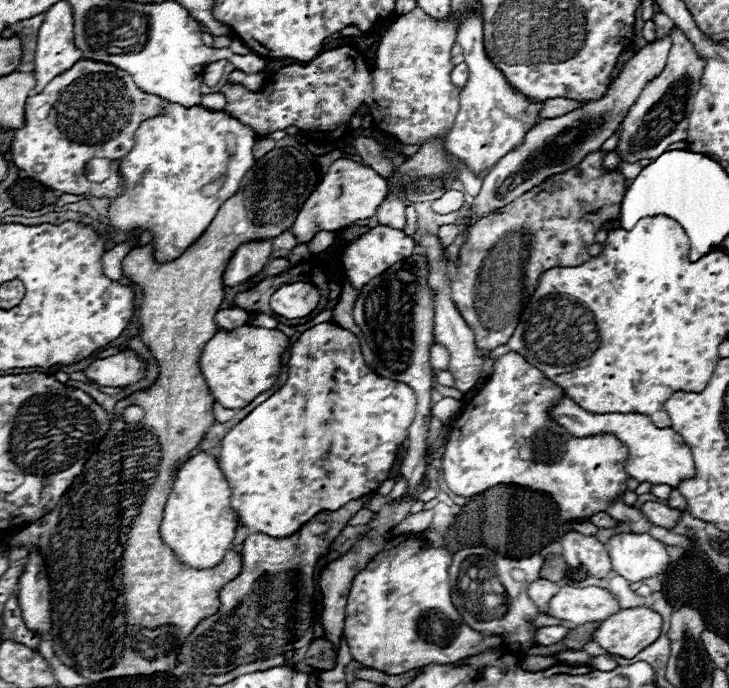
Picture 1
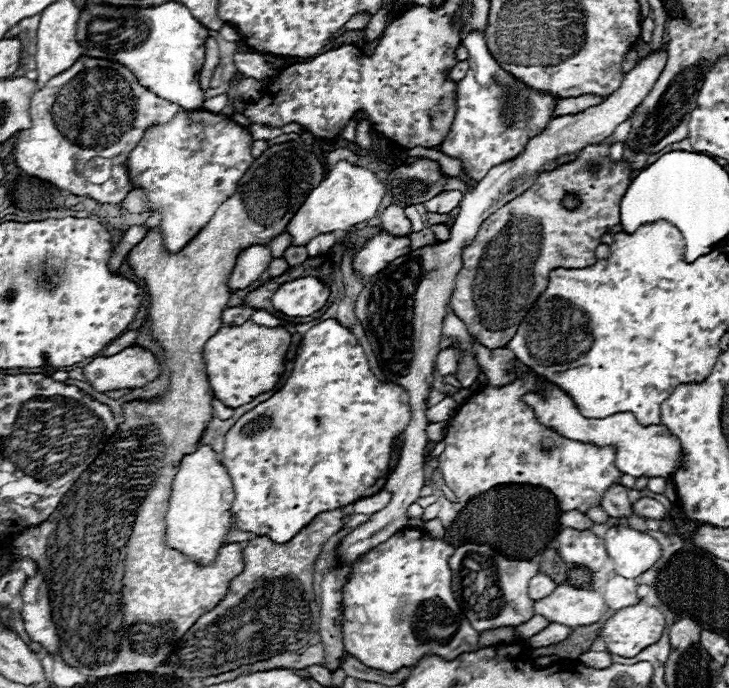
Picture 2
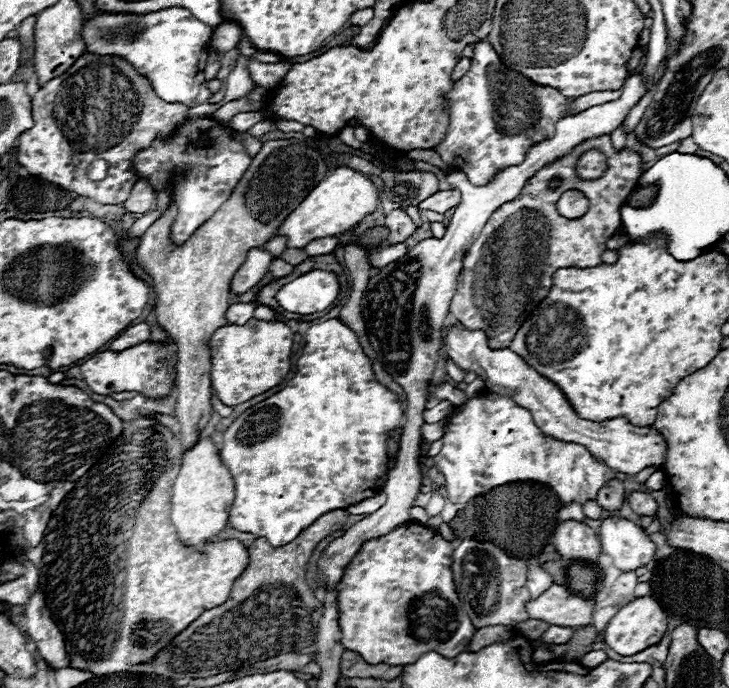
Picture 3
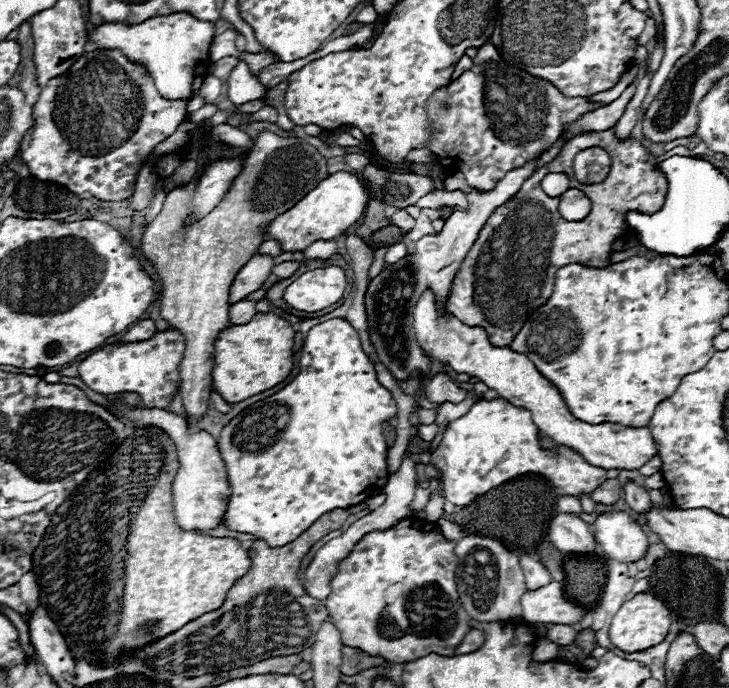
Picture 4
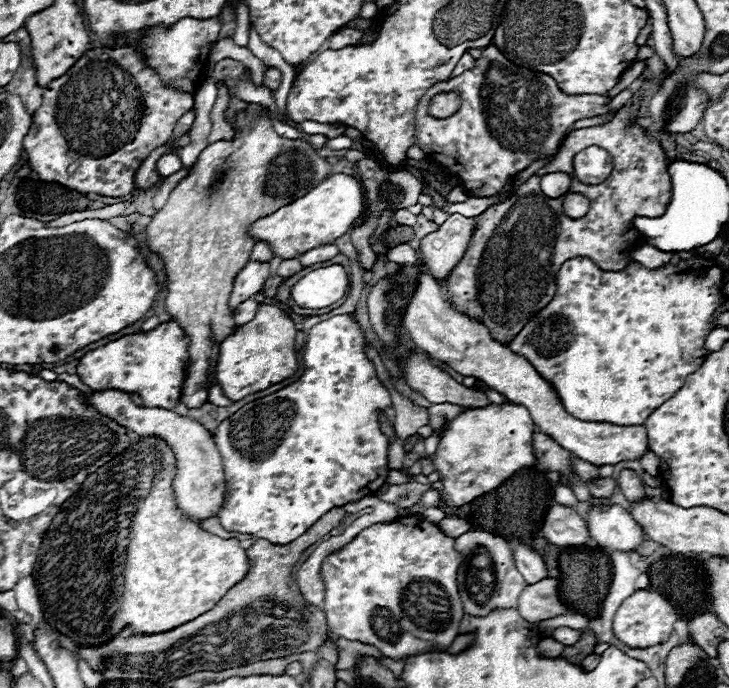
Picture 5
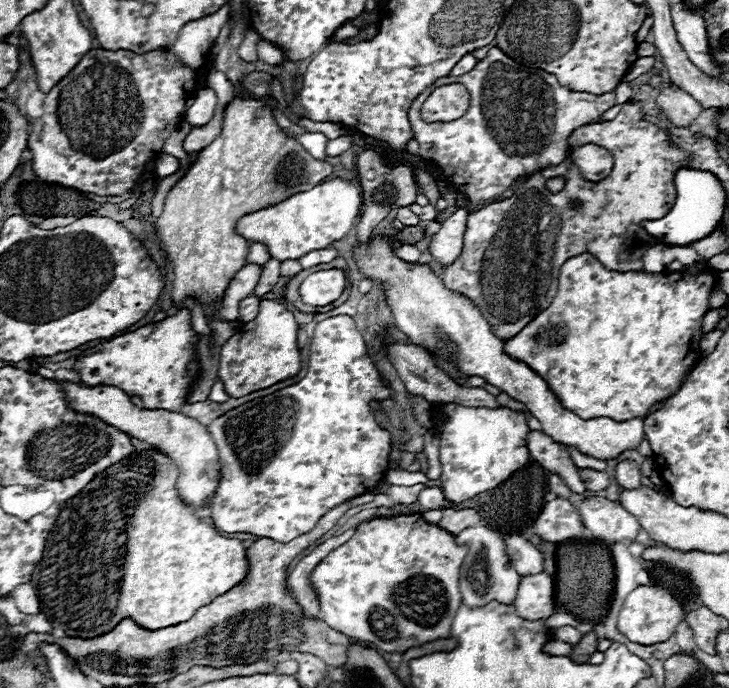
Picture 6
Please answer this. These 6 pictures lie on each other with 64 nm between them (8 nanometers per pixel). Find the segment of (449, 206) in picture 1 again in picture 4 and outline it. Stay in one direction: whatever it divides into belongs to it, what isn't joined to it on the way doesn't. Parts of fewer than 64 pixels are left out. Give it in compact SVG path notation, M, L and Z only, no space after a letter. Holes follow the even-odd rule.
M434 190L430 194L426 194L426 198L420 198L416 202L416 206L432 208L432 210L440 210L442 206L450 206L450 208L454 208L454 206L466 207L467 204L466 194L461 190Z

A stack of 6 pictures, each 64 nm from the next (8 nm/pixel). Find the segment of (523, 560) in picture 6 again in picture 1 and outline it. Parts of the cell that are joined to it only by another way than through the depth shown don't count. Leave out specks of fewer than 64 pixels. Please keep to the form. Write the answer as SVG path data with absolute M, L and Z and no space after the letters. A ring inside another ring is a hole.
M538 578L538 580L534 580L534 582L530 584L528 596L530 596L530 600L538 606L538 610L540 610L542 614L548 614L548 612L550 612L550 610L548 610L548 602L550 602L550 598L552 598L558 590L560 590L558 584L554 584L554 582L550 582L550 580Z

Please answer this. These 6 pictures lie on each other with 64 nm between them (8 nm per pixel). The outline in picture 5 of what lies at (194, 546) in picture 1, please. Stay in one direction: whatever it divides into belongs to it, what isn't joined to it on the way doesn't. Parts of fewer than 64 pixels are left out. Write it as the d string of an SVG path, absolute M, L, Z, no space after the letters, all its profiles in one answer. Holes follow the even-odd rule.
M102 390L94 392L92 396L86 396L90 406L94 406L100 414L106 414L108 418L114 418L120 426L126 426L134 430L138 436L160 436L170 444L176 456L176 468L178 474L174 478L174 496L178 508L194 522L204 522L206 518L212 518L218 514L220 506L224 504L226 496L226 478L224 478L224 466L220 452L216 448L214 436L198 422L186 416L178 416L172 410L164 408L140 408L132 404L130 396L120 390Z

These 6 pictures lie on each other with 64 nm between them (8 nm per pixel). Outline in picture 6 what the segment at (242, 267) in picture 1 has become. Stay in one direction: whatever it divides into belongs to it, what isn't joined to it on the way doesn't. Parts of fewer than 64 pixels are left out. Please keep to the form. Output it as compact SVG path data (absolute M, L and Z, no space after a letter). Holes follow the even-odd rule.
M246 264L242 270L238 270L238 274L232 278L228 290L226 290L226 298L222 302L222 318L226 320L236 320L238 318L238 304L252 296L258 280L262 276L262 266L258 264Z

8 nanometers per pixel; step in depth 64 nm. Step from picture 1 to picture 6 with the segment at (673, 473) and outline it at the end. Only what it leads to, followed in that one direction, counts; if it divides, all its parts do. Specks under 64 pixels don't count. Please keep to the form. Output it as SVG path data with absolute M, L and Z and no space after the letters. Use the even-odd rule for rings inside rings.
M374 240L372 244L358 246L354 250L358 268L364 278L380 278L386 290L386 302L394 314L396 326L410 336L416 346L422 346L430 352L444 352L446 342L442 342L436 332L448 336L450 342L456 344L456 352L452 354L452 362L466 376L480 376L488 384L496 386L500 392L506 392L516 402L522 402L528 412L540 422L542 432L554 438L564 446L574 446L582 454L592 456L596 460L612 460L618 458L626 450L638 450L644 440L644 420L634 418L628 422L614 422L610 418L592 418L582 420L570 410L566 410L550 386L524 362L510 358L504 352L504 342L498 340L486 318L482 318L480 310L460 294L454 294L444 288L442 280L430 266L406 264L394 256L394 246L388 240Z

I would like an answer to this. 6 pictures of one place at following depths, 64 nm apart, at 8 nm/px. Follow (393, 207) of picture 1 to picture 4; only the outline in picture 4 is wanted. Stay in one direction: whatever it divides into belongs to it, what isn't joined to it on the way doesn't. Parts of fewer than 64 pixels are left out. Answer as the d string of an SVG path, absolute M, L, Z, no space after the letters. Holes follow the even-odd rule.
M398 210L398 212L394 212L394 214L390 216L390 222L392 222L394 226L398 226L404 234L408 234L408 232L414 228L414 218L412 218L406 210Z

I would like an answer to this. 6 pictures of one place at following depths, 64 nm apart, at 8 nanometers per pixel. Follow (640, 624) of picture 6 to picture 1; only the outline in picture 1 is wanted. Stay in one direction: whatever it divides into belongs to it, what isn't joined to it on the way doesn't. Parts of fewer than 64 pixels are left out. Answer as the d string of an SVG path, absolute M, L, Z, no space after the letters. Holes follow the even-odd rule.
M646 606L628 608L602 620L592 640L598 642L598 646L608 654L634 658L640 650L650 646L660 636L660 628L662 616L654 610Z

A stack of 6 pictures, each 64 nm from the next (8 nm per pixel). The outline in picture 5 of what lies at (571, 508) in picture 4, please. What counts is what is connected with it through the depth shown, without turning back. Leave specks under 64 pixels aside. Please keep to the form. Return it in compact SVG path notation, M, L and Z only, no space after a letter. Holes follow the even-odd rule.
M556 486L554 502L562 504L562 506L570 506L570 508L576 508L578 506L578 500L576 500L574 492L570 488L566 488L566 486Z

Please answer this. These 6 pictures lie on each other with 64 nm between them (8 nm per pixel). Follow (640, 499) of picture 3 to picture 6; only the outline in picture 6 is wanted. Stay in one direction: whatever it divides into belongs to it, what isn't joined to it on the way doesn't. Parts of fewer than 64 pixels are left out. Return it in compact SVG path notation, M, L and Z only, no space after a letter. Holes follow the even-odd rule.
M624 460L624 462L620 462L620 464L616 466L614 478L616 478L616 482L618 482L622 488L636 490L636 488L640 486L640 478L642 478L642 476L640 476L640 470L638 470L638 466L636 466L634 462Z

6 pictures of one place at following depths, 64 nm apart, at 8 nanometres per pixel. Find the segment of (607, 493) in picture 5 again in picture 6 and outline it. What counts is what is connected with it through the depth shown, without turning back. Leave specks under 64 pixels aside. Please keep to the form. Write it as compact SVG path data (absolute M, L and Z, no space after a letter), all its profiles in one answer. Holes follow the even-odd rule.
M578 468L578 474L584 480L586 488L592 492L600 492L600 490L606 490L610 486L610 476L606 472L596 472L590 468Z

